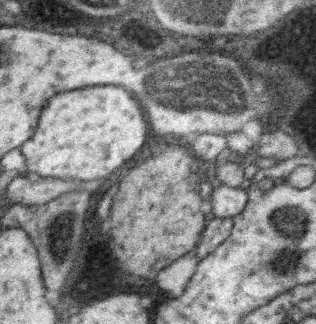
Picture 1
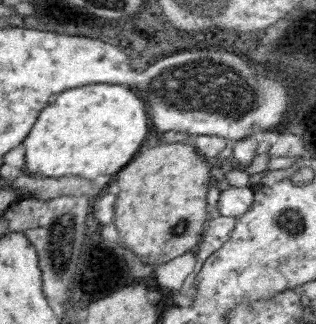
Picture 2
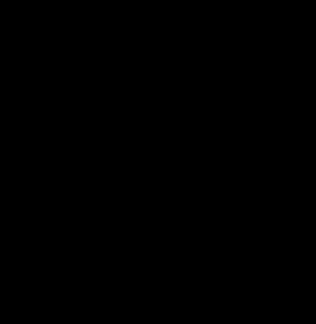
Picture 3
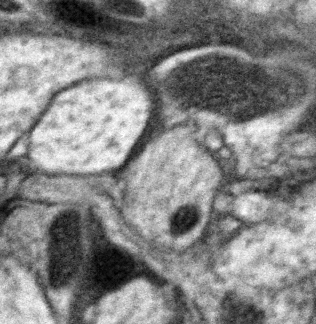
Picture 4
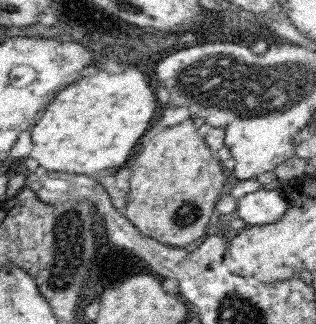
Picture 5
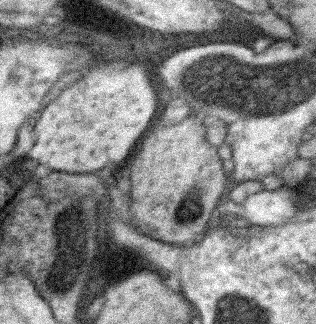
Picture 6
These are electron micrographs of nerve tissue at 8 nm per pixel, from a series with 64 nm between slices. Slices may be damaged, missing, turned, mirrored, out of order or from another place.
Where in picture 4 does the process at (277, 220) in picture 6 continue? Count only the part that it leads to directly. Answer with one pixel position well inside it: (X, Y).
(250, 207)

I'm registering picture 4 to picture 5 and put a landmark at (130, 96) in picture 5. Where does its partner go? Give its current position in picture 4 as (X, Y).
(130, 96)

